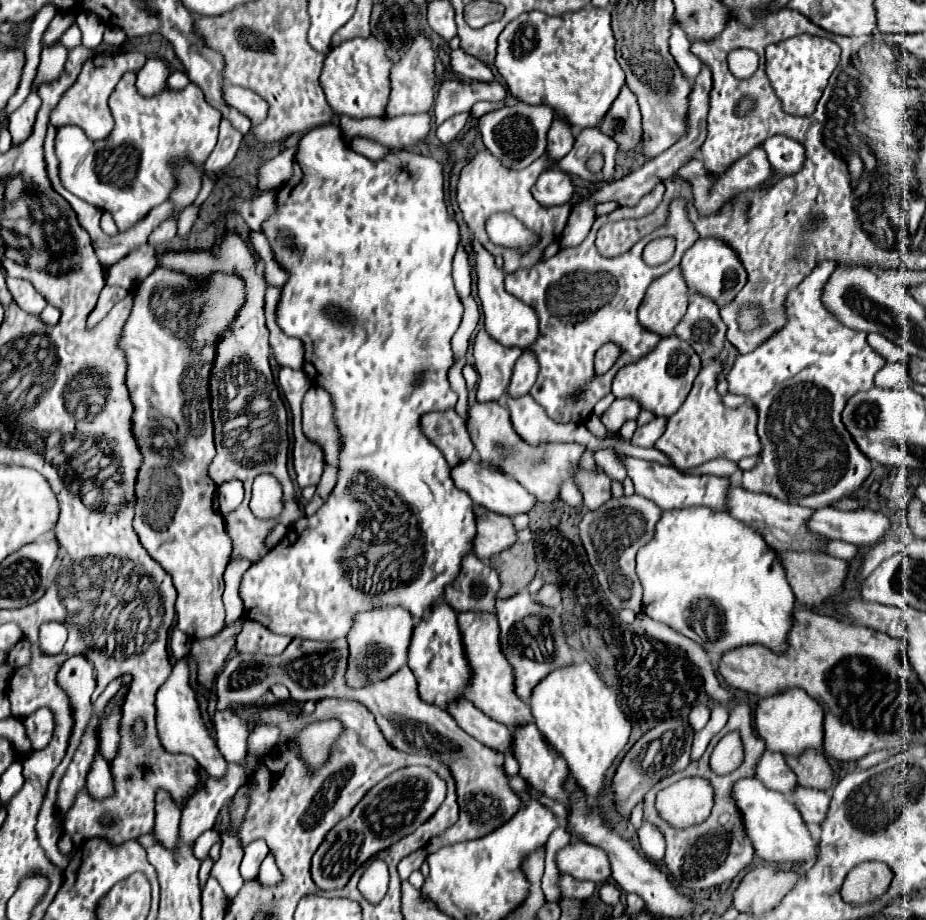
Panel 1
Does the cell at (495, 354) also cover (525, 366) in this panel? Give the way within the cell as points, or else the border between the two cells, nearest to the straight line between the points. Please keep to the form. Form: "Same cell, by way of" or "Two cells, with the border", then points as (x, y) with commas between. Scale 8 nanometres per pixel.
Two cells, with the border (507, 393), (508, 385), (510, 384), (510, 379), (513, 373), (513, 368), (515, 367), (515, 362), (517, 362), (519, 356), (521, 356), (522, 349)

